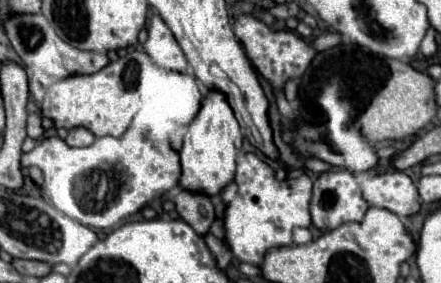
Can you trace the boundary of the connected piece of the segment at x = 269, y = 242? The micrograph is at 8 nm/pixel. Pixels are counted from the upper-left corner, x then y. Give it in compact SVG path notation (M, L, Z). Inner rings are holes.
M245 153L237 159L235 183L239 185L239 191L237 197L227 205L225 231L227 243L239 261L261 265L269 249L293 245L293 227L309 227L312 224L309 202L313 183L307 175L277 181L275 171L263 159L259 159L255 153Z

